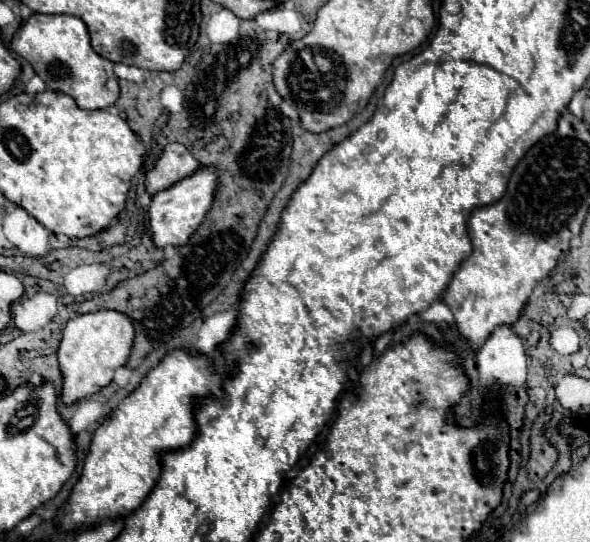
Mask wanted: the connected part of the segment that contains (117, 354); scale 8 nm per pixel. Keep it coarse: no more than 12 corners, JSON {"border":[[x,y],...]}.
{"border":[[100,309],[70,319],[58,361],[62,399],[106,387],[134,339],[128,315]]}

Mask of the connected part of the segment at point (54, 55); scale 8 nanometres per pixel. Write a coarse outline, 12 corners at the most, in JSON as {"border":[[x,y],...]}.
{"border":[[32,13],[10,47],[80,109],[120,95],[78,17]]}

